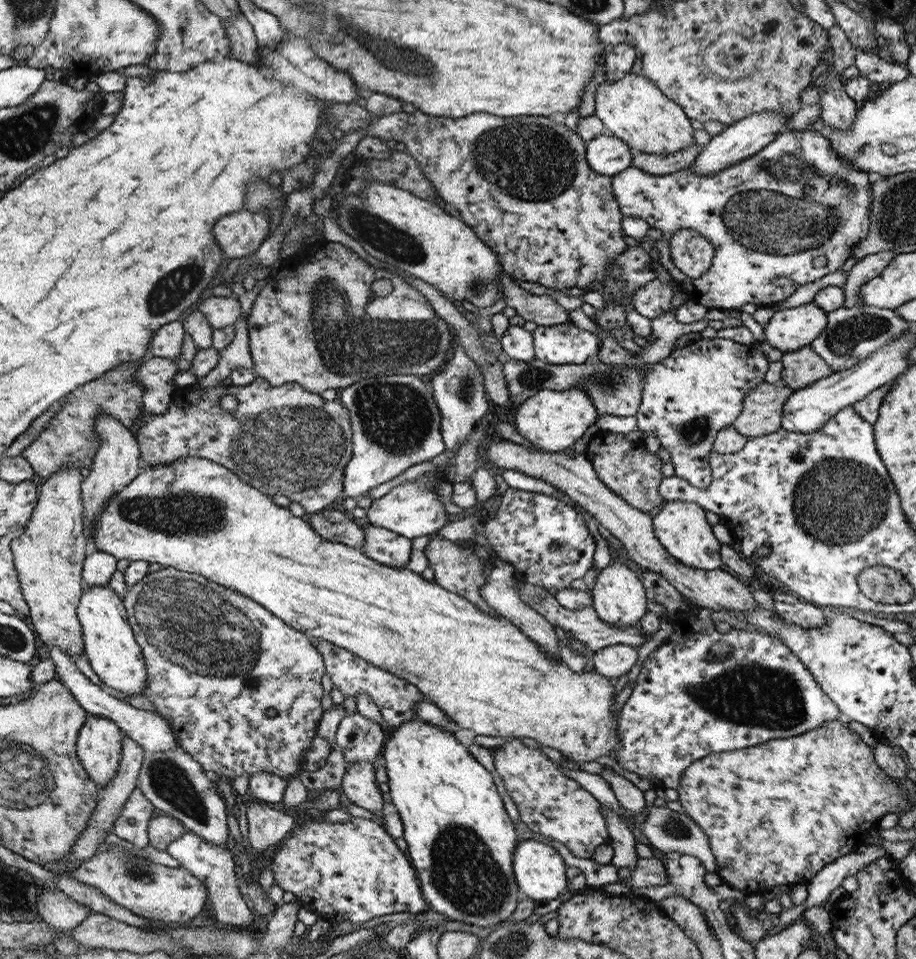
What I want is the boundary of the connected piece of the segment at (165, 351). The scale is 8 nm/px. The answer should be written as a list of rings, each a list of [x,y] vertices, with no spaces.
[[[180,320],[164,324],[150,339],[150,357],[176,359],[182,353],[184,334]]]

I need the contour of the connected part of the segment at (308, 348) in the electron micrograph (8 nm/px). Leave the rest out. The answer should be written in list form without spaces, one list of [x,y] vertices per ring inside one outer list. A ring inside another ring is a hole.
[[[326,240],[306,245],[299,252],[283,259],[282,268],[264,284],[264,288],[257,294],[256,301],[252,306],[252,312],[248,316],[249,351],[254,363],[254,375],[266,379],[276,387],[286,383],[298,383],[301,387],[305,387],[311,392],[321,394],[328,388],[334,388],[339,391],[355,382],[363,381],[365,377],[382,377],[386,375],[418,375],[422,377],[426,374],[438,372],[450,356],[449,349],[454,342],[450,326],[435,314],[429,301],[423,296],[424,294],[418,293],[416,288],[412,288],[404,278],[396,273],[387,274],[388,280],[392,282],[393,286],[390,294],[382,297],[372,292],[372,282],[376,278],[382,278],[385,274],[385,270],[377,269],[362,260],[352,249]]]

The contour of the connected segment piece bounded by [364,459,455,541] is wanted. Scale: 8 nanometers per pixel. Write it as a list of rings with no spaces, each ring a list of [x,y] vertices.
[[[454,459],[446,466],[436,467],[434,470],[426,471],[414,479],[414,481],[404,481],[400,485],[390,489],[388,494],[375,499],[371,507],[366,509],[364,521],[372,523],[378,527],[384,527],[396,534],[409,538],[411,541],[424,534],[434,534],[440,528],[444,528],[451,520],[455,519],[446,513],[444,501],[440,499],[440,493],[436,491],[438,484],[447,481],[445,478],[448,468],[452,466]]]

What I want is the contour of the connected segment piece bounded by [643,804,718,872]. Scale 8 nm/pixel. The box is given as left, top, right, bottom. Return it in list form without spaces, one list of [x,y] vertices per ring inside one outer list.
[[[646,804],[646,820],[644,820],[643,834],[648,838],[650,844],[663,853],[680,852],[698,857],[702,865],[710,872],[717,872],[716,858],[710,848],[710,840],[706,833],[685,812],[674,812],[666,806]]]

